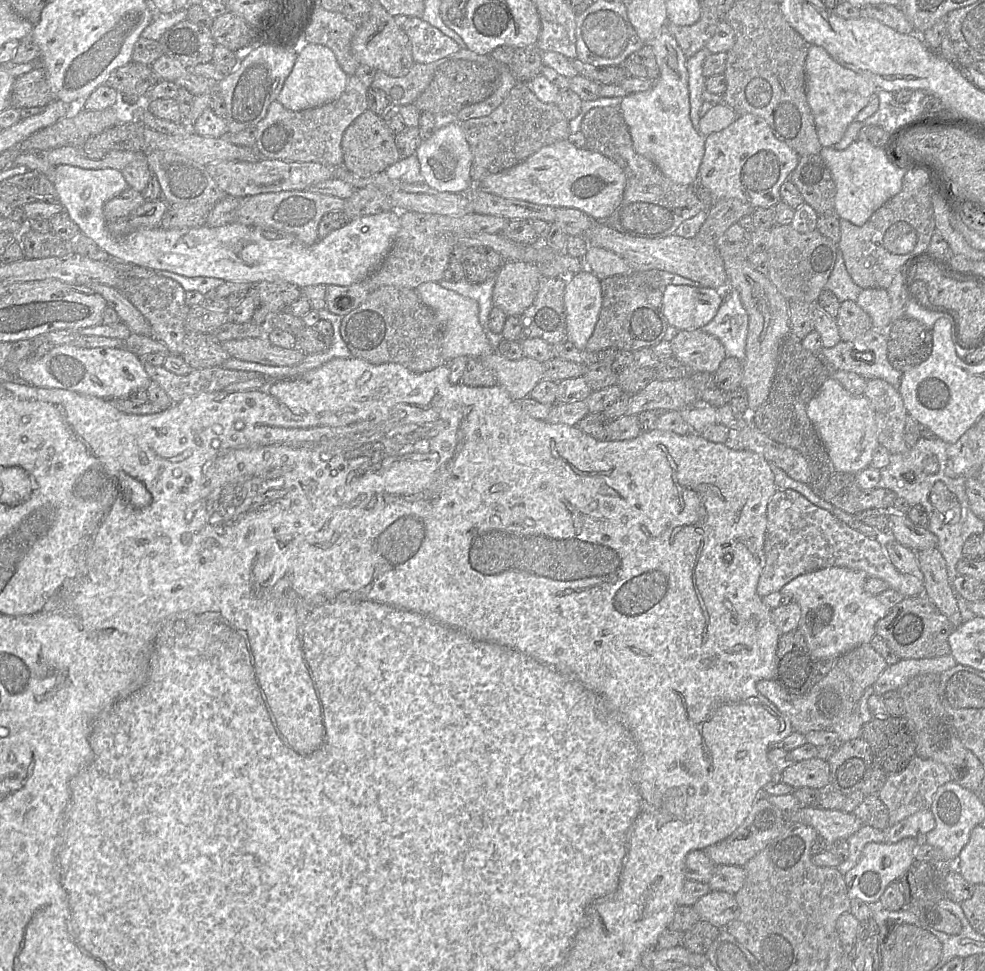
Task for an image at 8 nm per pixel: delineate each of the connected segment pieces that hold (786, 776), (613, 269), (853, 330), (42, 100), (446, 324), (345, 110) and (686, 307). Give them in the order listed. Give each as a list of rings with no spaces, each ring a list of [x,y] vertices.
[[[817,757],[794,762],[782,772],[780,780],[794,789],[827,789],[830,785],[829,764]]]
[[[589,246],[584,256],[586,269],[593,272],[600,280],[633,272],[629,264],[614,252]]]
[[[851,300],[841,302],[836,322],[844,342],[853,341],[873,327],[870,316]]]
[[[42,66],[16,78],[11,93],[11,106],[19,109],[44,107],[52,99],[53,95]]]
[[[426,282],[416,289],[421,301],[435,314],[442,328],[442,356],[446,362],[460,356],[481,358],[495,349],[487,330],[479,322],[479,307],[475,300],[447,290],[438,282]]]
[[[354,74],[349,76],[345,91],[334,102],[303,111],[286,109],[278,99],[256,126],[256,150],[263,159],[285,162],[315,162],[343,166],[342,138],[349,125],[368,109],[367,86]]]
[[[668,285],[662,289],[661,311],[677,330],[701,329],[717,314],[722,291],[689,285]]]

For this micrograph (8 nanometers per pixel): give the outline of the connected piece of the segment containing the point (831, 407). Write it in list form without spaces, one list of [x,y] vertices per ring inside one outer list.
[[[829,378],[809,402],[807,415],[837,471],[856,475],[870,466],[879,442],[874,411],[867,397],[852,395],[837,380]]]

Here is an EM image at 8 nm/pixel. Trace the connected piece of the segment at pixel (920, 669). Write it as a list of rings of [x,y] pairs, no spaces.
[[[951,653],[935,658],[900,659],[896,664],[888,665],[880,674],[872,685],[873,692],[882,696],[889,691],[898,691],[915,676],[928,673],[940,675],[956,665],[957,663]]]

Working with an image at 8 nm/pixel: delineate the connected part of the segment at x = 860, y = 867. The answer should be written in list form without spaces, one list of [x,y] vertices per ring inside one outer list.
[[[904,838],[895,844],[886,842],[867,844],[856,866],[844,876],[850,900],[859,899],[865,903],[878,902],[889,884],[899,880],[914,866],[914,849],[920,841],[916,838]]]

